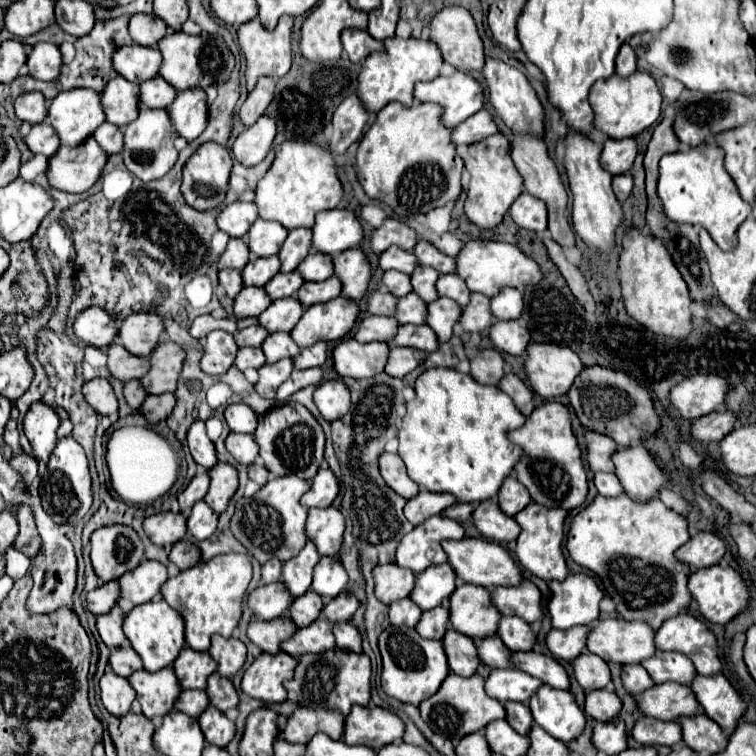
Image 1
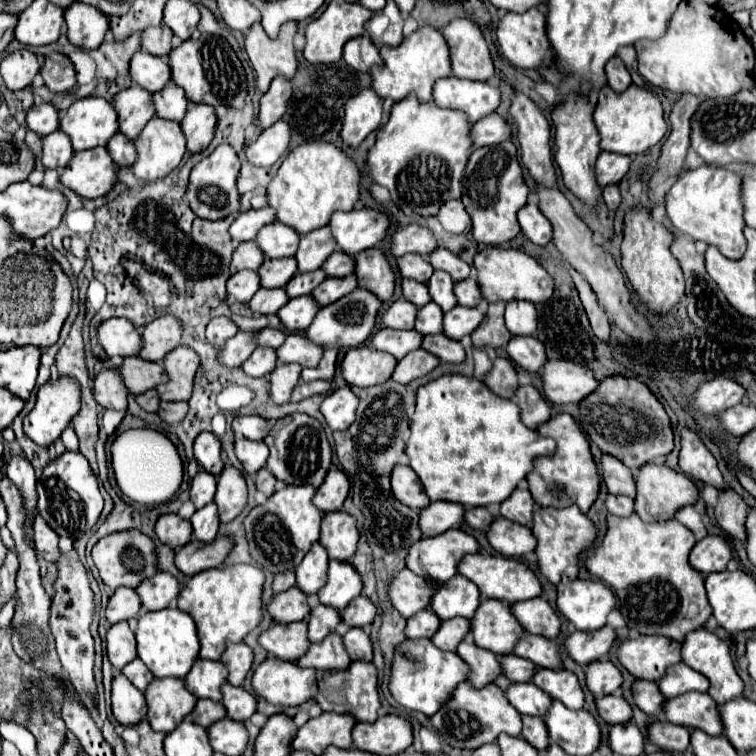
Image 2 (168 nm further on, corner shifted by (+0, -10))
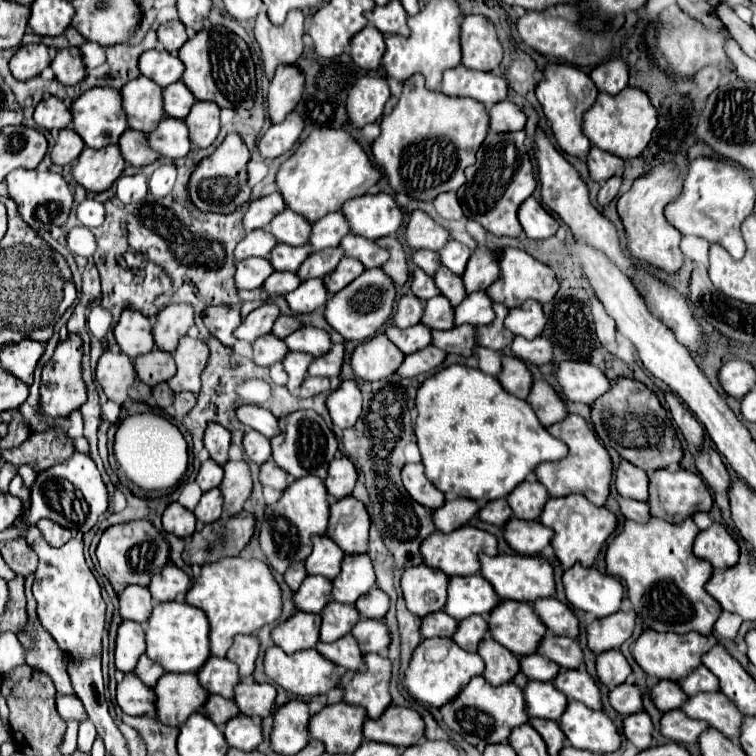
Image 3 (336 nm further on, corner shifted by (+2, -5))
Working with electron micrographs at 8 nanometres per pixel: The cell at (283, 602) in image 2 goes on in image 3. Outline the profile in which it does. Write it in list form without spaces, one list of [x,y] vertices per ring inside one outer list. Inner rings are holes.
[[[306,576],[298,592],[294,592],[292,602],[300,612],[314,612],[318,614],[330,602],[332,584],[320,576]]]

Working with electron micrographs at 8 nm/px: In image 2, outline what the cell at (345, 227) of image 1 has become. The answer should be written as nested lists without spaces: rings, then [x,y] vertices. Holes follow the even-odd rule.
[[[362,207],[352,211],[336,211],[330,219],[330,227],[338,249],[348,255],[356,255],[386,237],[390,219],[382,211]]]

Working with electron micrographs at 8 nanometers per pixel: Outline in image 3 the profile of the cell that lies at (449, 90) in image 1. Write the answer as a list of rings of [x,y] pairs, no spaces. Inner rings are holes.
[[[456,66],[446,70],[442,78],[440,92],[446,96],[468,96],[484,106],[492,106],[506,98],[508,82],[504,76],[496,76],[492,72],[476,72],[464,66]]]

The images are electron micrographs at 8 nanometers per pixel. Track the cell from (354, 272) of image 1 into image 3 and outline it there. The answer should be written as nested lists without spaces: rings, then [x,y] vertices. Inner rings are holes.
[[[392,236],[378,238],[376,244],[390,252],[390,258],[388,258],[386,266],[382,266],[382,270],[392,278],[394,286],[400,288],[408,280],[408,264],[406,264],[406,252],[404,252],[402,244]]]

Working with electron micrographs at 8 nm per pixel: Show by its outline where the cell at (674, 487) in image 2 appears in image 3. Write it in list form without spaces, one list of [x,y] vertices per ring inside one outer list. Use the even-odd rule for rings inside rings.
[[[660,468],[652,472],[650,476],[650,486],[648,486],[648,506],[650,514],[654,518],[662,518],[666,522],[682,522],[684,518],[690,518],[694,512],[704,510],[708,512],[712,508],[712,496],[706,484],[698,474],[692,474],[682,468]]]

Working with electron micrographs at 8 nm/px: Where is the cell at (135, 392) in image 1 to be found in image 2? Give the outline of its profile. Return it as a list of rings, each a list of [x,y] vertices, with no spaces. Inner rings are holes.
[[[150,389],[150,391],[142,393],[142,395],[138,395],[136,401],[138,401],[138,405],[140,405],[142,409],[152,411],[152,413],[158,411],[158,407],[160,407],[160,399],[158,399],[158,393],[156,393],[154,389]]]

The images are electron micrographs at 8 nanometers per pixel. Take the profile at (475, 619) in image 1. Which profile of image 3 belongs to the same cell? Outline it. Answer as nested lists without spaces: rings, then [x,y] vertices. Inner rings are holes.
[[[500,600],[488,614],[488,626],[490,636],[514,656],[536,652],[540,638],[546,634],[546,626],[538,620],[532,606],[514,600]]]

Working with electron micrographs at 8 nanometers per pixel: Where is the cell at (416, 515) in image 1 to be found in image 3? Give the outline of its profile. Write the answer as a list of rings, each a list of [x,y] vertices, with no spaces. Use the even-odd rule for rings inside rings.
[[[448,498],[440,508],[432,510],[432,522],[440,532],[452,532],[466,524],[478,512],[478,502],[470,498]]]

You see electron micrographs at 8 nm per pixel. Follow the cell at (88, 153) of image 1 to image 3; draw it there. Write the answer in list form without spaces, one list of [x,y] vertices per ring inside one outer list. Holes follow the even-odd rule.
[[[106,146],[102,150],[84,148],[72,164],[72,178],[90,192],[104,192],[114,184],[122,170],[124,160],[118,146]]]

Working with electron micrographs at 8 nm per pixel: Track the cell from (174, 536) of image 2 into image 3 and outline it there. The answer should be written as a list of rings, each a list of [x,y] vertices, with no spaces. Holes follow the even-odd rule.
[[[172,502],[162,514],[162,526],[164,526],[164,532],[170,532],[178,538],[188,538],[194,532],[196,518],[190,510],[180,506],[178,502]]]

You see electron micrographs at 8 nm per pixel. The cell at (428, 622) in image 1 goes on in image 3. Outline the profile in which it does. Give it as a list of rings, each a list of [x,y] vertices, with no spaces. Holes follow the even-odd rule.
[[[474,614],[474,616],[464,618],[464,620],[458,622],[458,630],[454,632],[452,640],[460,648],[464,648],[468,652],[476,652],[478,642],[486,636],[486,632],[488,632],[488,622],[484,620],[484,616]]]

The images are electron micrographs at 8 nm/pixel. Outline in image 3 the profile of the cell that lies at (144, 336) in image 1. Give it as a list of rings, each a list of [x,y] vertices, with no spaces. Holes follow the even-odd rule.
[[[172,304],[156,314],[152,328],[158,350],[174,352],[178,340],[194,326],[194,310],[188,304]]]

